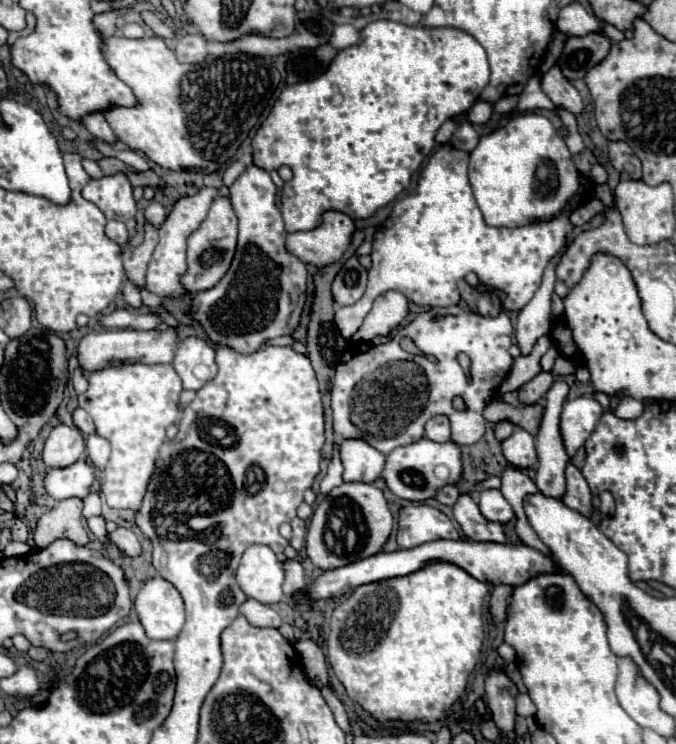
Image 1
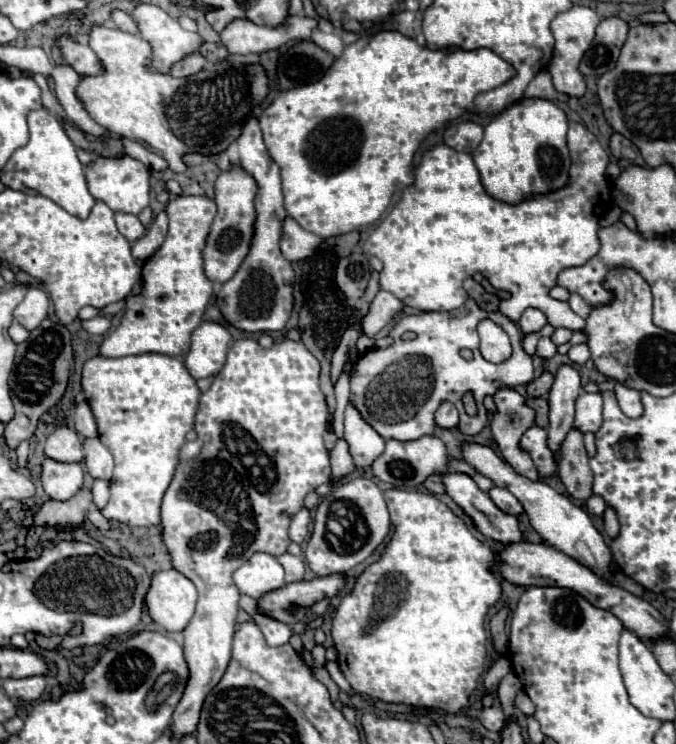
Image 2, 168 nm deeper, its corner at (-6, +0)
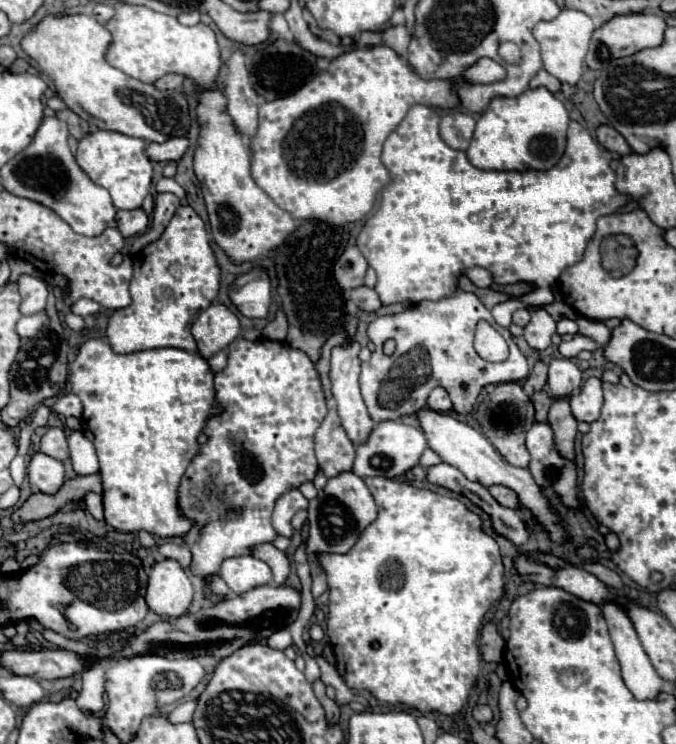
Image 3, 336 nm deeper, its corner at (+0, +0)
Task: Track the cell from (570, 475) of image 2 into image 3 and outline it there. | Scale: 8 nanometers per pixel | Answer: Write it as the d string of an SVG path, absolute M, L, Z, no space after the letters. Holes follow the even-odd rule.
M569 396L555 398L549 410L549 424L555 432L555 446L561 456L575 460L575 434L577 434L577 420L569 408Z

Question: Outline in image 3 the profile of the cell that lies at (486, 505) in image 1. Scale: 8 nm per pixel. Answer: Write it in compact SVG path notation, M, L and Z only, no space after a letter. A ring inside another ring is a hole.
M497 484L497 486L491 486L489 492L491 492L491 496L493 496L499 504L503 504L503 506L507 506L507 508L517 508L517 506L519 506L517 494L515 494L511 488L507 488L507 486Z

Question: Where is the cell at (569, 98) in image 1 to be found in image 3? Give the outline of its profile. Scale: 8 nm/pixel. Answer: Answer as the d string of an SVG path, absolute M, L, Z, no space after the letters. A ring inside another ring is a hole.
M563 8L559 12L559 16L553 20L547 20L547 22L543 20L543 22L535 24L533 36L541 46L541 58L543 58L545 70L549 74L553 74L555 78L559 78L563 84L571 84L571 86L577 84L583 74L583 62L585 62L585 54L589 50L589 40L591 40L593 30L595 30L593 20L587 14L569 10L569 8Z

